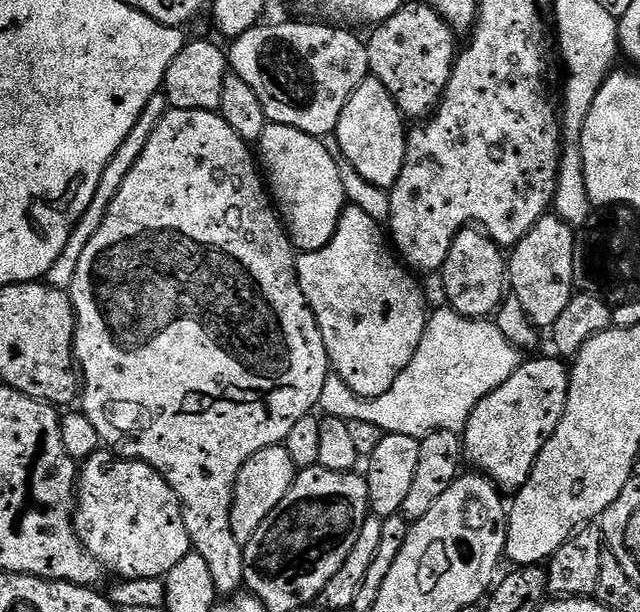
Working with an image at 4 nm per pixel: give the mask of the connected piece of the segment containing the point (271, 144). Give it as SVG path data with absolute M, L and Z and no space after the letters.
M269 123L258 144L258 159L262 164L267 186L270 188L271 198L282 216L284 229L288 232L292 246L300 253L322 249L334 237L340 215L346 206L342 179L339 177L339 165L326 151L322 139L310 133L302 133L290 125Z

